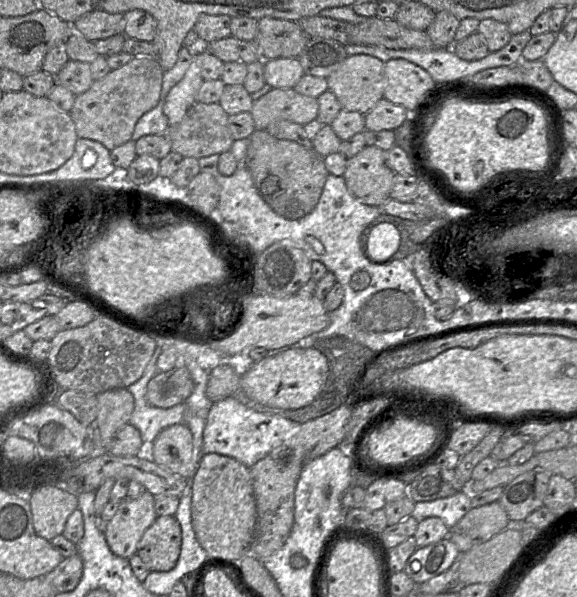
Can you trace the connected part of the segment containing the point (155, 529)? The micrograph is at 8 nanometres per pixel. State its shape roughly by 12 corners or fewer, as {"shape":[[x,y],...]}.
{"shape":[[160,516],[144,532],[136,554],[150,572],[177,564],[180,523]]}

